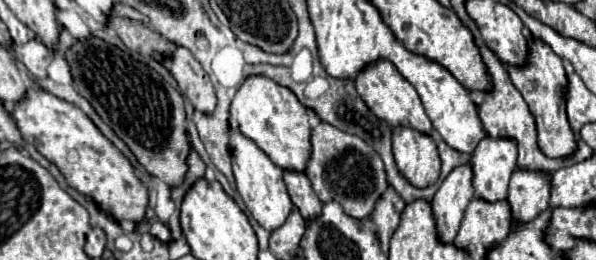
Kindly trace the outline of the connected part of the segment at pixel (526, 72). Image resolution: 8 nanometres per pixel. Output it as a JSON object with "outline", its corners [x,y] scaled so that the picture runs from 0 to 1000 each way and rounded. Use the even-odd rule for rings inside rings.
{"outline":[[[893,146],[886,162],[886,223],[872,254],[849,254],[852,292],[859,323],[869,338],[876,377],[883,385],[896,462],[899,462],[899,508],[903,508],[903,562],[919,608],[946,608],[963,585],[966,538],[963,508],[953,477],[950,423],[946,423],[946,354],[950,354],[950,277],[943,254],[943,231],[930,208],[930,192],[913,169],[903,146]]]}

